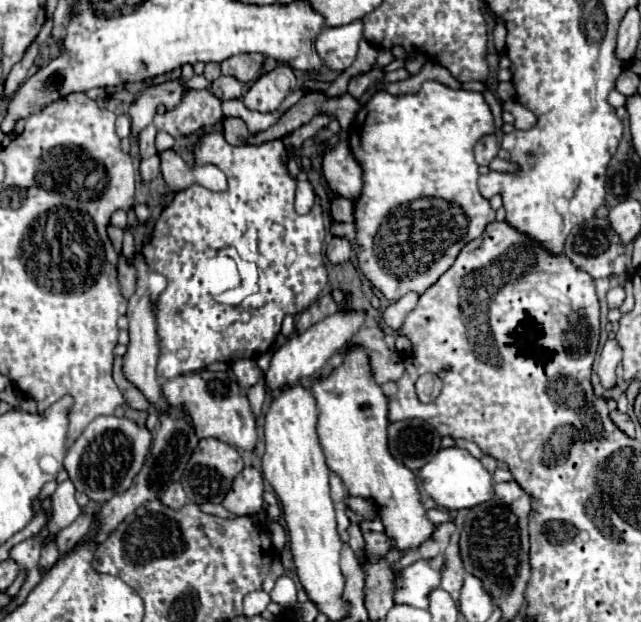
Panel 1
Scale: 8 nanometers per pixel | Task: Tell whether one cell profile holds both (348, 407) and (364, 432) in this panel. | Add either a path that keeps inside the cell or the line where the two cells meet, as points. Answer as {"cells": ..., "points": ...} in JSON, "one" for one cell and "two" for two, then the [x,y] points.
{"cells":"one","points":[[357,421]]}

